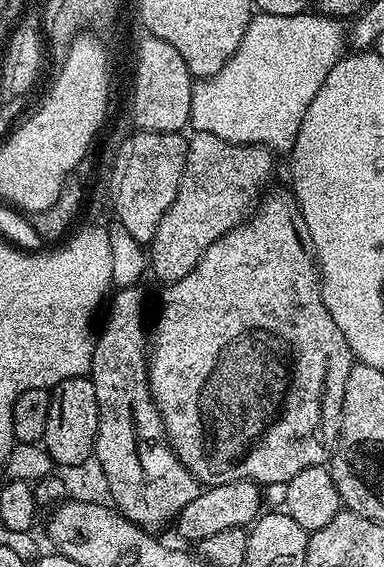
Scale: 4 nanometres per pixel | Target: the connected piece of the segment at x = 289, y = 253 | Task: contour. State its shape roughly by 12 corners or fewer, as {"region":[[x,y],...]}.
{"region":[[296,195],[171,283],[148,383],[208,488],[325,465],[354,364]]}

